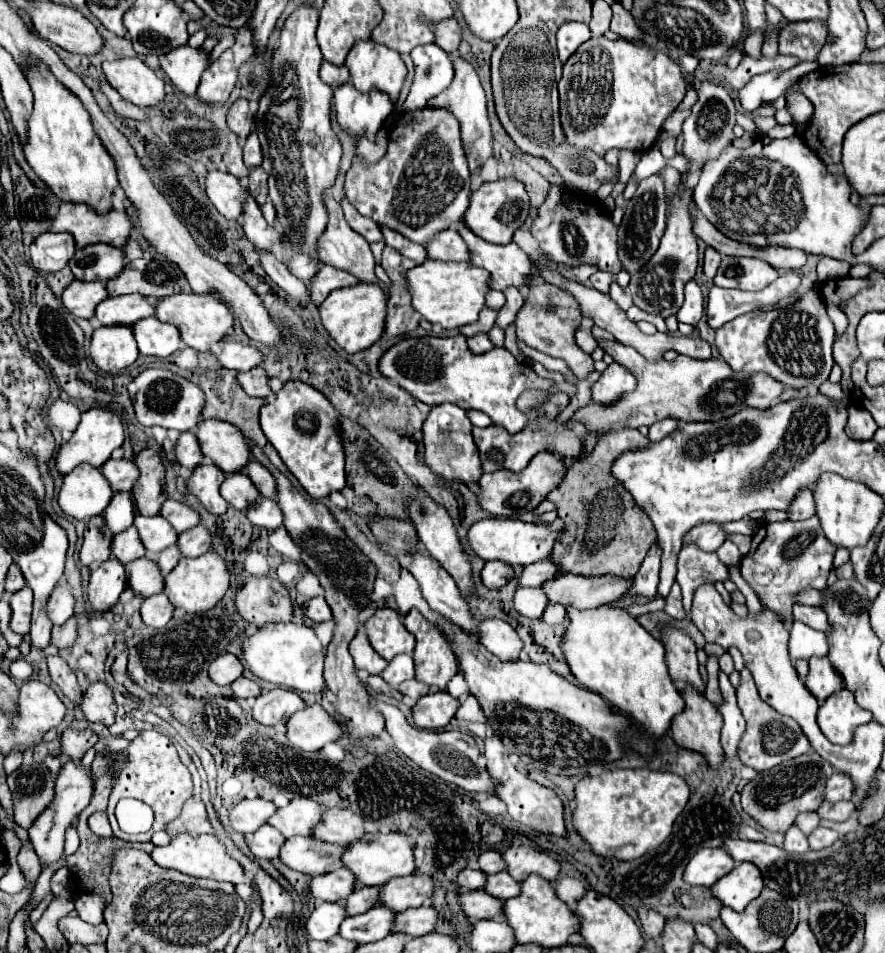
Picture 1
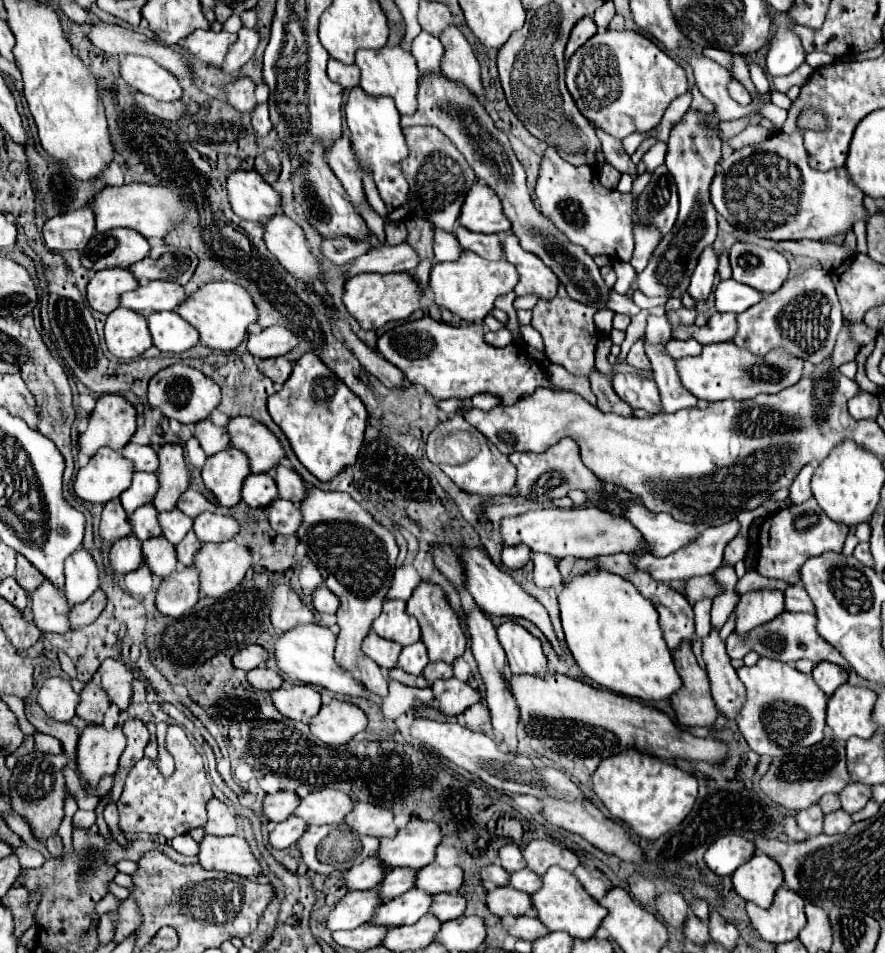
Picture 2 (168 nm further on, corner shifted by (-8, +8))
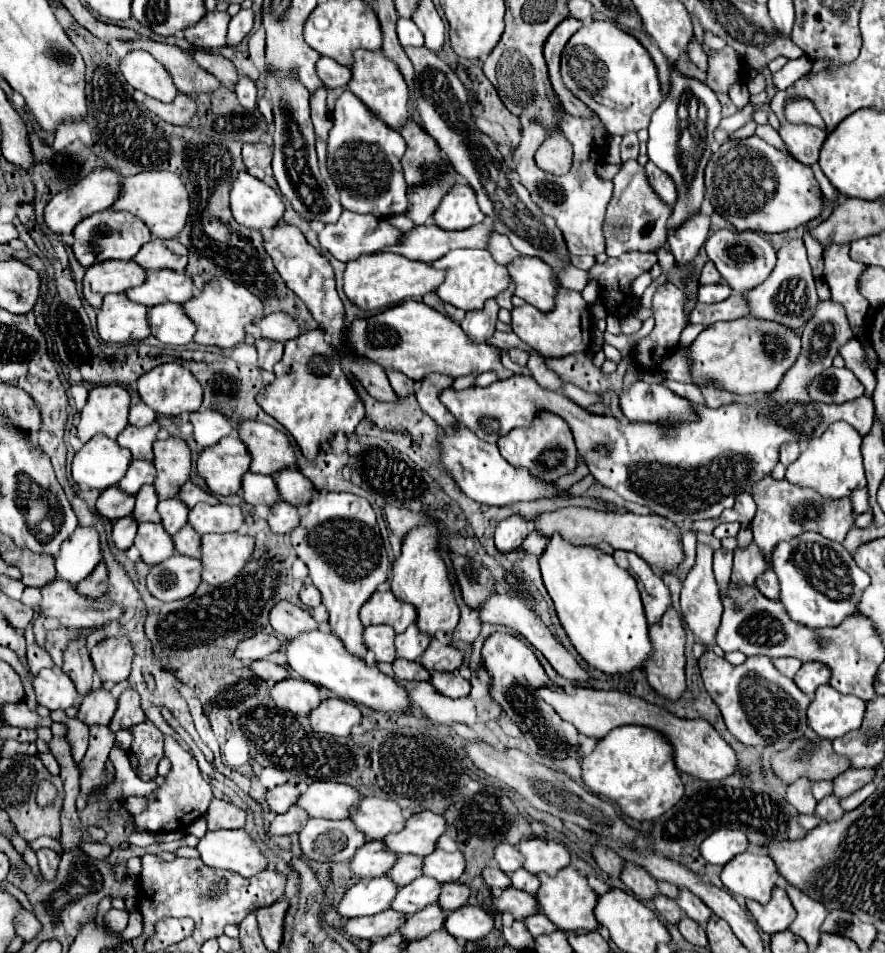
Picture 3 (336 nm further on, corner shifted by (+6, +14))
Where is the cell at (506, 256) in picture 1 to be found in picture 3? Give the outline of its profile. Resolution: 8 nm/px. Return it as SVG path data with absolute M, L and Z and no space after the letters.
M520 256L508 264L508 272L516 282L516 296L524 298L528 304L542 312L554 308L554 296L558 294L558 284L550 266L538 258Z

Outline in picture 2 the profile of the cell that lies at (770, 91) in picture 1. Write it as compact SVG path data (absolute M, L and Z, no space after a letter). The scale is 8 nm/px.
M776 14L776 38L772 40L772 46L766 56L766 72L770 78L776 76L788 76L794 72L800 64L804 64L804 48L796 34L790 32L792 22L788 14Z

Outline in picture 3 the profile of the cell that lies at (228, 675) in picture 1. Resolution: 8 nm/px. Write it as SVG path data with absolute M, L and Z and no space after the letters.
M256 634L256 636L238 644L236 656L242 662L250 664L250 662L256 662L256 660L270 656L272 652L278 652L280 648L282 648L282 640L276 638L274 634Z

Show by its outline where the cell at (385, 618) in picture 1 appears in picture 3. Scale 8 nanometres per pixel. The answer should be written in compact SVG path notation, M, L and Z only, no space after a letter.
M390 590L374 592L360 610L360 620L364 626L370 624L388 624L396 634L404 632L410 624L416 622L416 608L412 604L400 602Z

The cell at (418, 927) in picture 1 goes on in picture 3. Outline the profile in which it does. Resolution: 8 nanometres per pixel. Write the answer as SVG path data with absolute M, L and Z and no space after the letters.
M450 882L442 886L442 894L438 898L438 904L442 904L442 910L452 912L458 910L460 906L464 906L470 898L470 888L462 882Z

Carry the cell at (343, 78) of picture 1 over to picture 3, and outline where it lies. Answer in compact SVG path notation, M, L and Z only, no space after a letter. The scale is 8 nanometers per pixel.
M322 56L322 58L318 60L316 70L318 70L318 76L320 76L320 80L324 82L326 88L340 88L340 86L346 86L346 84L350 82L350 78L352 78L350 68L342 66L342 64L338 64L336 60L326 58L326 56Z

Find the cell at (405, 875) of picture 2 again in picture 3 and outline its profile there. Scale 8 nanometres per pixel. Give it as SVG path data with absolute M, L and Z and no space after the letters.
M410 854L398 856L398 860L396 860L396 864L392 866L392 870L388 872L388 876L390 876L398 886L410 884L410 882L416 880L418 876L422 876L422 858L410 856Z

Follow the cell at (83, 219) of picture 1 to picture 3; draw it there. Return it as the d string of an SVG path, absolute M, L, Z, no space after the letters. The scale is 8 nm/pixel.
M140 172L136 176L122 180L122 194L112 208L126 210L138 216L142 222L150 226L154 238L176 238L188 220L190 196L184 182L172 172Z

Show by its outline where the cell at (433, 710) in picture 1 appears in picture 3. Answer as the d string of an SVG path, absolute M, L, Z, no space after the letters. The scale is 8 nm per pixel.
M432 672L430 682L440 694L448 698L460 698L470 692L470 682L462 678L458 672Z

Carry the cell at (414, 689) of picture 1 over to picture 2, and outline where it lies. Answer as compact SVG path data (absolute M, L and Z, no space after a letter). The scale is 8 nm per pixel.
M430 662L424 670L422 676L428 680L428 684L440 680L440 678L452 678L452 666L444 662Z

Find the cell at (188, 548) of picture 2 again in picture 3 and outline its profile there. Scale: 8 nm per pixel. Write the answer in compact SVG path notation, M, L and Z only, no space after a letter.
M188 524L174 536L174 544L176 544L176 552L186 554L190 558L200 558L200 534L194 532L194 528L190 528Z

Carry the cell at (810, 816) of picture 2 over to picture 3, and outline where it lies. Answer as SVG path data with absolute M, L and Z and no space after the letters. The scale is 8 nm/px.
M802 778L786 788L788 802L800 812L800 814L812 814L816 808L816 800L812 796L812 782Z

